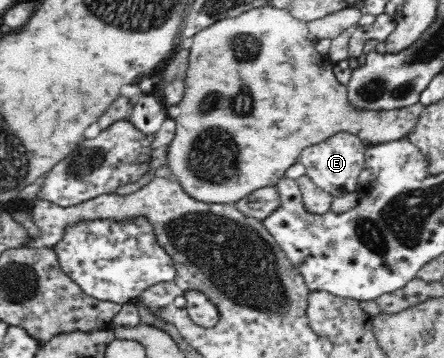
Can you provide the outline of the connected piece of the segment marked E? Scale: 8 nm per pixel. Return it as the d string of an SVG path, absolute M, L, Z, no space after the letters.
M341 130L341 132L325 138L323 142L303 150L298 162L305 166L306 175L321 190L339 198L356 192L360 182L361 171L365 166L365 153L368 147L369 145L357 135Z

